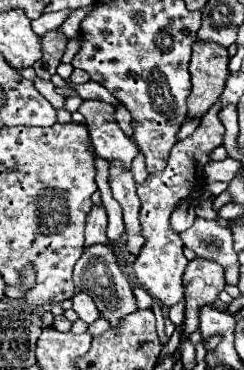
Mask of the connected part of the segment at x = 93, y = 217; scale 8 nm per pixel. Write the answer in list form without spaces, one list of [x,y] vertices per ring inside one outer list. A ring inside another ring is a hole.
[[[95,204],[87,216],[87,228],[85,228],[85,248],[93,244],[103,244],[107,242],[105,236],[107,230],[107,212],[103,204]]]

